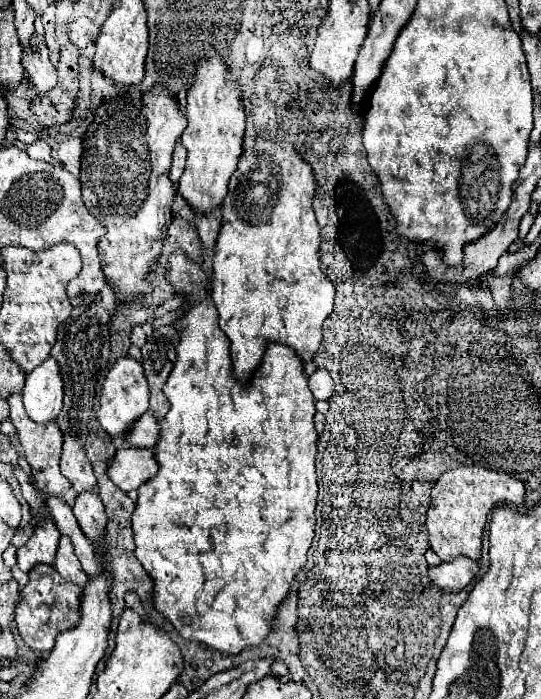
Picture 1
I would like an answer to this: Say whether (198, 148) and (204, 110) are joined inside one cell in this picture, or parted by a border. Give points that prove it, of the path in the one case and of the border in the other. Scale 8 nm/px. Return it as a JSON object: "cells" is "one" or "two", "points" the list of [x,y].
{"cells":"one","points":[[199,147]]}

